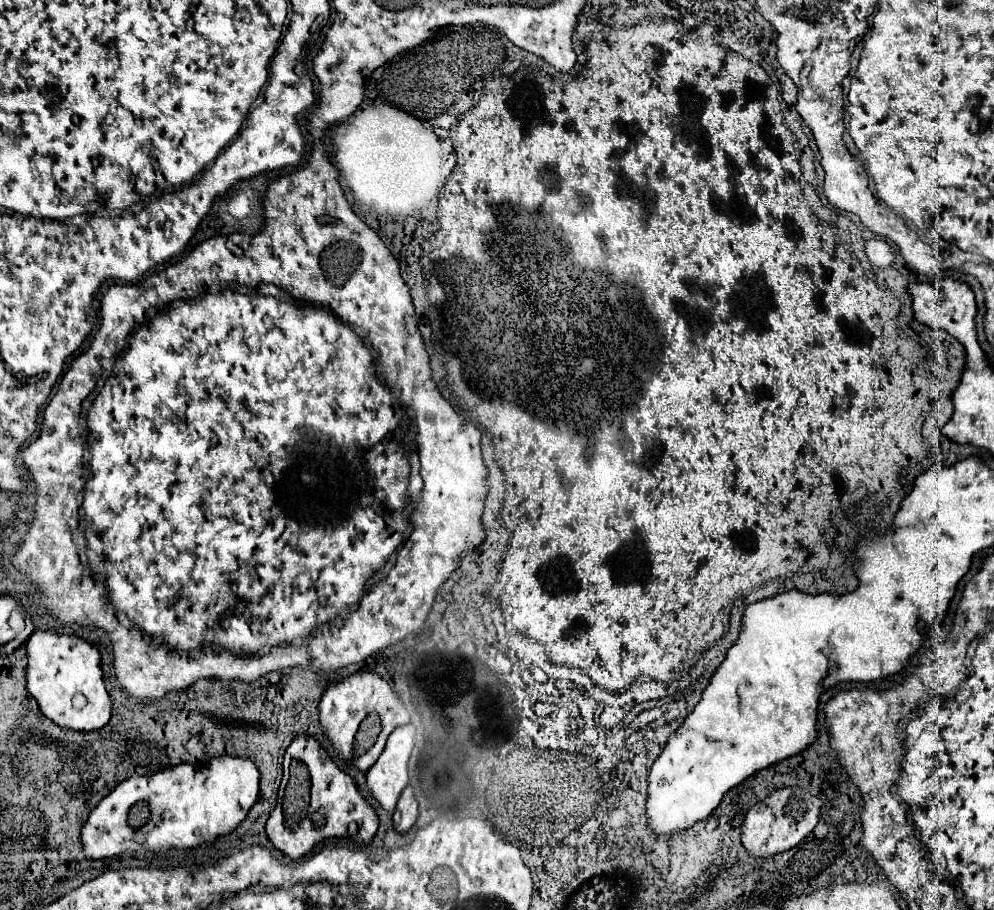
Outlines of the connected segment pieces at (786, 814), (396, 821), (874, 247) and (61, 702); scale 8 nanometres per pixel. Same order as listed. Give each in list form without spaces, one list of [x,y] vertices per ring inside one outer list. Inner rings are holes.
[[[799,788],[775,790],[771,796],[753,806],[741,826],[741,844],[755,858],[769,858],[797,846],[819,822],[821,802]]]
[[[407,788],[397,804],[397,810],[393,814],[393,828],[399,834],[407,834],[411,830],[411,826],[417,820],[417,800],[413,796],[413,790]]]
[[[867,240],[865,242],[865,252],[867,252],[867,258],[871,260],[873,266],[891,266],[895,262],[895,254],[891,250],[891,246],[885,242],[885,240]]]
[[[35,632],[27,642],[27,668],[25,668],[25,672],[27,672],[27,690],[37,700],[39,710],[49,720],[53,720],[57,726],[71,728],[71,730],[83,730],[83,732],[99,730],[111,718],[111,698],[105,690],[103,674],[101,674],[99,664],[101,664],[99,650],[93,644],[85,642],[83,638],[67,636],[67,634],[53,634],[53,632]],[[75,694],[83,694],[87,698],[85,708],[81,708],[81,710],[73,708],[73,696]]]

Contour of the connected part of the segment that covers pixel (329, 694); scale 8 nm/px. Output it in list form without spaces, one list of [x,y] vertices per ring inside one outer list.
[[[359,672],[359,674],[353,674],[349,678],[345,678],[341,684],[335,684],[335,686],[329,686],[319,702],[319,726],[323,730],[323,734],[329,738],[333,750],[345,760],[345,762],[351,762],[351,744],[353,744],[353,736],[361,724],[363,718],[367,718],[369,714],[377,714],[381,718],[381,732],[377,736],[377,742],[371,750],[367,750],[363,756],[355,758],[355,768],[359,772],[367,772],[371,768],[371,764],[375,764],[375,760],[379,758],[379,754],[383,752],[385,748],[385,740],[387,736],[399,728],[399,726],[405,726],[409,722],[409,714],[403,706],[403,702],[397,698],[395,690],[391,688],[391,684],[381,678],[379,674],[373,674],[373,672]]]

